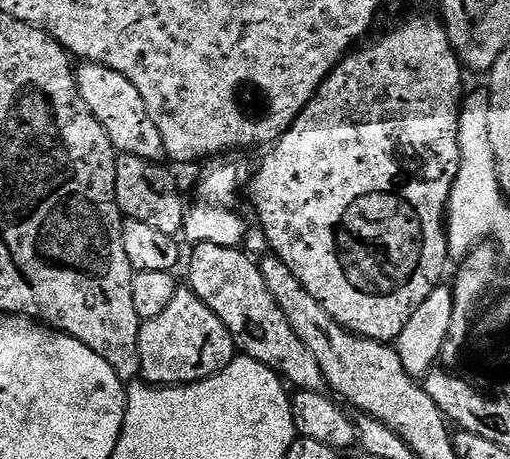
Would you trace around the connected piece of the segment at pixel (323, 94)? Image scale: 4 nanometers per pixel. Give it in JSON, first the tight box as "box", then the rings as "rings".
{"box":[249,16,465,342],"rings":[[[411,16],[404,24],[396,26],[392,32],[379,36],[376,40],[368,39],[362,46],[347,53],[339,65],[329,73],[325,82],[321,82],[315,97],[307,103],[305,110],[293,122],[289,131],[279,137],[271,152],[263,160],[249,181],[251,204],[259,215],[259,224],[263,227],[263,236],[267,239],[270,251],[309,290],[319,305],[348,332],[364,336],[370,340],[394,342],[399,339],[401,330],[417,314],[421,302],[433,294],[435,288],[444,283],[443,271],[447,268],[447,248],[449,248],[447,225],[447,203],[450,190],[457,178],[461,166],[461,150],[458,144],[458,128],[461,101],[465,96],[463,75],[465,69],[459,63],[453,46],[449,42],[447,29],[442,19],[435,16]]]}

